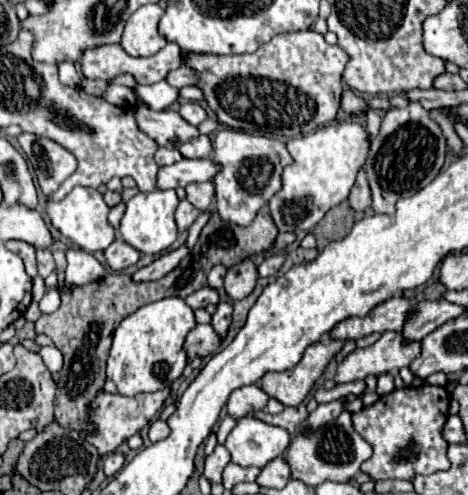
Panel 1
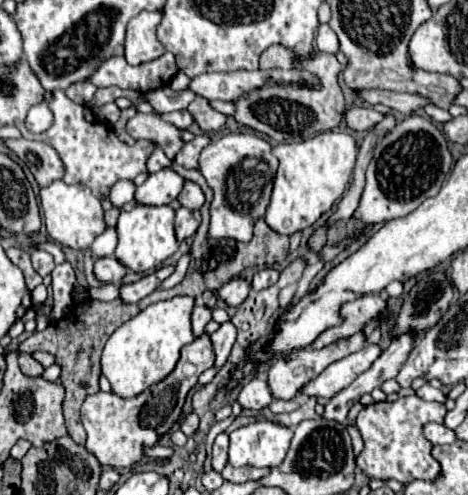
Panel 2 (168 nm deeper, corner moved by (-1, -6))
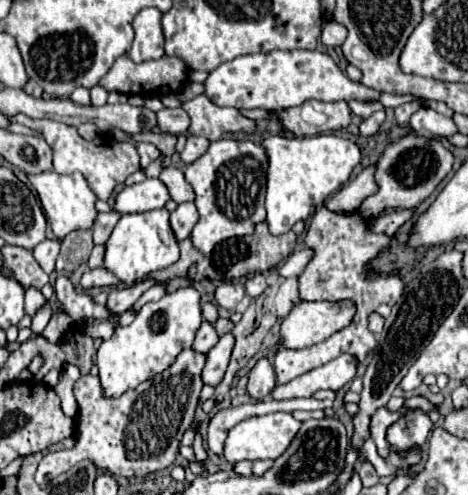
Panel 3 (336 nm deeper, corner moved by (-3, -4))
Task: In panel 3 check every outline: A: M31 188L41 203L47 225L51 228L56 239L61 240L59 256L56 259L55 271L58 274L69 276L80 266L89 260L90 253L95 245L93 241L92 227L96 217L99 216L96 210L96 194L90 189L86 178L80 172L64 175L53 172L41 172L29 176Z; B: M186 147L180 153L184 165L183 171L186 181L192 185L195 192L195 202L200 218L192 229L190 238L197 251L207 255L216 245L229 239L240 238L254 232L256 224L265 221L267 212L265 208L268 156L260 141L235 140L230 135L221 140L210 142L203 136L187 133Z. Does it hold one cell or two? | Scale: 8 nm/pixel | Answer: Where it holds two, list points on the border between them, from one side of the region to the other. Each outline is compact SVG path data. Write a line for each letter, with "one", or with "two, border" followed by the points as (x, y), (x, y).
A: two, border (91, 229), (76, 228), (61, 240)
B: two, border (211, 142), (204, 153), (184, 166)

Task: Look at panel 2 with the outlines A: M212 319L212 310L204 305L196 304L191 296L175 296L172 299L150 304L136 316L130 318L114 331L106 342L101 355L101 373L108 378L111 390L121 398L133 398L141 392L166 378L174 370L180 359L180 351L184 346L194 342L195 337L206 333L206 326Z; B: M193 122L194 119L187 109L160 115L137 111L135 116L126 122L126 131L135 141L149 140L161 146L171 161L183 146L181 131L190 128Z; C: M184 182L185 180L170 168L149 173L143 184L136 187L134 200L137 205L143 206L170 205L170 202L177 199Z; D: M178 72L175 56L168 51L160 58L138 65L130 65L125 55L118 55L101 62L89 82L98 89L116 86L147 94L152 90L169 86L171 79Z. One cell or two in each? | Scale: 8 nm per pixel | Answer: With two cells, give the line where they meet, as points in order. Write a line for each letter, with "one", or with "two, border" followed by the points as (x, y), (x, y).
A: two, border (196, 304), (190, 314), (190, 324), (195, 336)
B: two, border (160, 115), (159, 117), (163, 121), (167, 121), (181, 130)
C: one
D: one

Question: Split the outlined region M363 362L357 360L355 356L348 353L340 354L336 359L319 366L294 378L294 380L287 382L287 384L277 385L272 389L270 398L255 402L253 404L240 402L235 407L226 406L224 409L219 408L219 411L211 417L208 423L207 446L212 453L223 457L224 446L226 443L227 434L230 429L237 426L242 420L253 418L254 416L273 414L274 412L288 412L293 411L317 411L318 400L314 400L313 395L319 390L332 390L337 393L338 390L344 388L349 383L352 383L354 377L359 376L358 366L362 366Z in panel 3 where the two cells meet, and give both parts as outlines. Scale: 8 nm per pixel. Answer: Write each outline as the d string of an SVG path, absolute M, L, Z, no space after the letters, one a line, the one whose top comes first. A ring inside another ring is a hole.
M348 353L340 354L336 359L294 378L287 384L277 385L272 389L270 398L288 400L293 398L311 398L319 390L338 390L352 383L359 376L358 366L363 362Z
M267 398L253 404L240 402L235 407L226 406L211 417L208 423L207 446L212 453L223 457L227 434L230 429L237 426L242 420L254 416L273 414L274 412L317 411L318 400L311 398L293 398L276 400Z

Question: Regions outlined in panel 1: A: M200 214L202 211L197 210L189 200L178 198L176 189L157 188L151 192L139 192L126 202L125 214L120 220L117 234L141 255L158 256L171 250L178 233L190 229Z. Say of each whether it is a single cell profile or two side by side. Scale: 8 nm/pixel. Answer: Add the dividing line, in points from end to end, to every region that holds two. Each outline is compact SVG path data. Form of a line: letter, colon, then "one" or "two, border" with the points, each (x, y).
A: two, border (180, 200), (174, 209), (173, 215), (174, 222), (180, 230)

